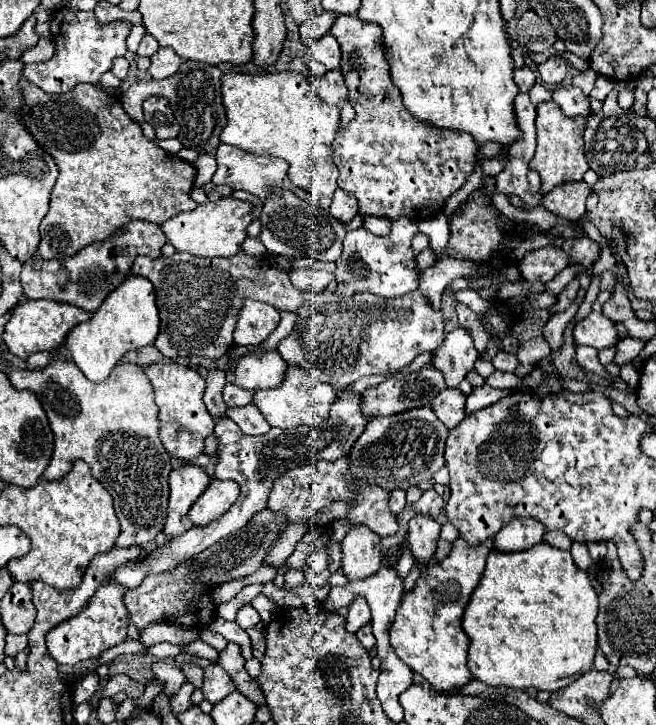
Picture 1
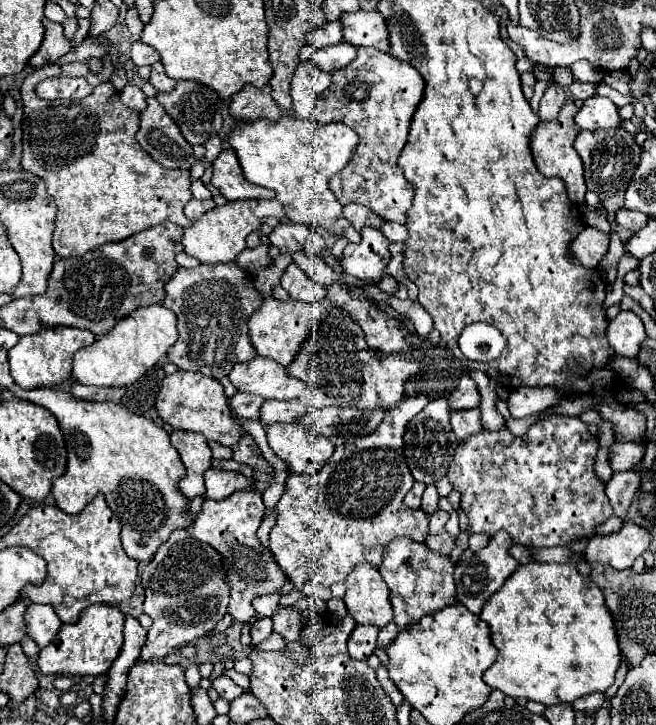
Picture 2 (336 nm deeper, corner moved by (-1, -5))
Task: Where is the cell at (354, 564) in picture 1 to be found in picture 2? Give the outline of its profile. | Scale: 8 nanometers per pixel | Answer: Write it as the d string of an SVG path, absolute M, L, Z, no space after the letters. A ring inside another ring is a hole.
M359 563L345 579L345 605L357 623L371 623L377 627L393 619L387 585L381 581L379 569L369 563Z

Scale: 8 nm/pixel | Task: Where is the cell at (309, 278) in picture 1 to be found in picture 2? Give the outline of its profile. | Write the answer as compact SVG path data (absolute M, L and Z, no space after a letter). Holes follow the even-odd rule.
M291 263L283 277L281 277L281 285L283 289L297 301L305 301L305 303L315 303L315 301L323 301L327 297L327 287L315 283L301 267L297 267L295 263Z

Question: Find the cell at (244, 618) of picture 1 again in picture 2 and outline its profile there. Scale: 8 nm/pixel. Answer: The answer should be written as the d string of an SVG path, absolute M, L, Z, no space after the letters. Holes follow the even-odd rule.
M261 617L261 619L255 621L253 627L251 627L251 639L253 639L253 645L259 645L259 643L265 641L271 633L273 633L273 621L271 621L269 617Z

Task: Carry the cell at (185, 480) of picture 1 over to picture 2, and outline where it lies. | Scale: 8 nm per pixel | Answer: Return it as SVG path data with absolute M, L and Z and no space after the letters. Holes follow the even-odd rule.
M173 431L171 443L177 447L181 461L185 465L185 477L177 483L185 499L205 495L205 471L211 467L211 449L203 435Z

